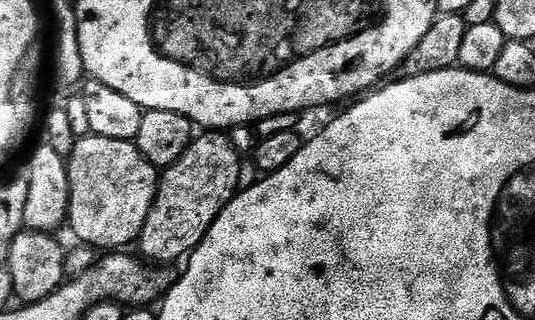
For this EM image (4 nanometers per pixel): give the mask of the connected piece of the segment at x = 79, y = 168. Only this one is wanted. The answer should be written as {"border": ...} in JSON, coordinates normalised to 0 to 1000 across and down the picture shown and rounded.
{"border":[[[166,419],[163,428],[146,431],[123,516],[127,569],[133,572],[125,697],[142,741],[174,772],[196,778],[189,784],[219,784],[236,775],[234,766],[241,759],[250,763],[288,634],[299,563],[295,525],[260,472],[254,444]]]}

